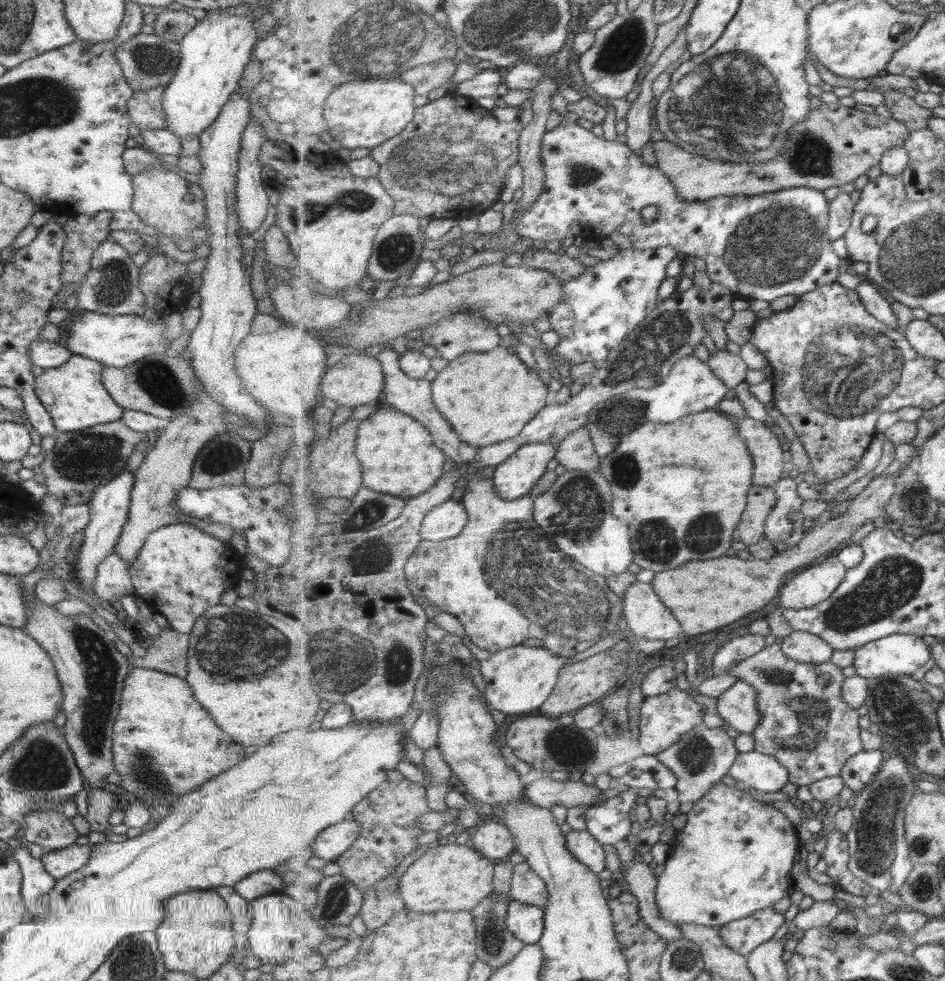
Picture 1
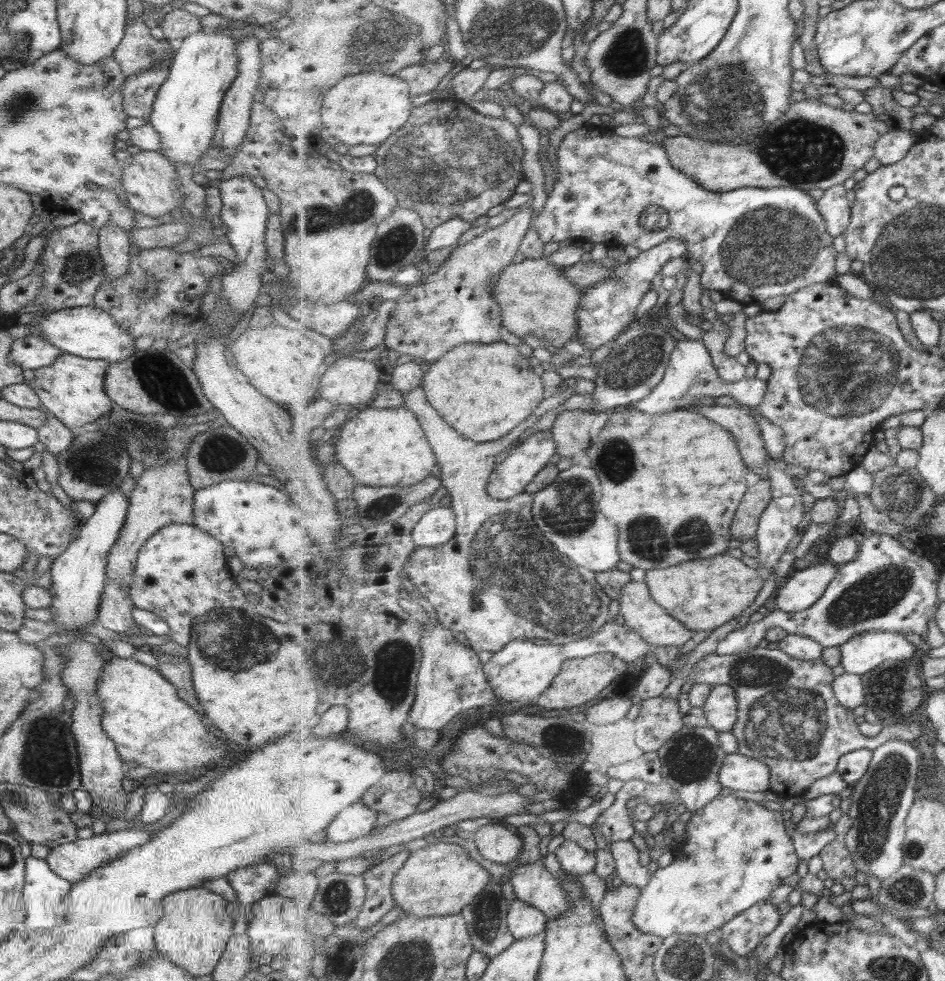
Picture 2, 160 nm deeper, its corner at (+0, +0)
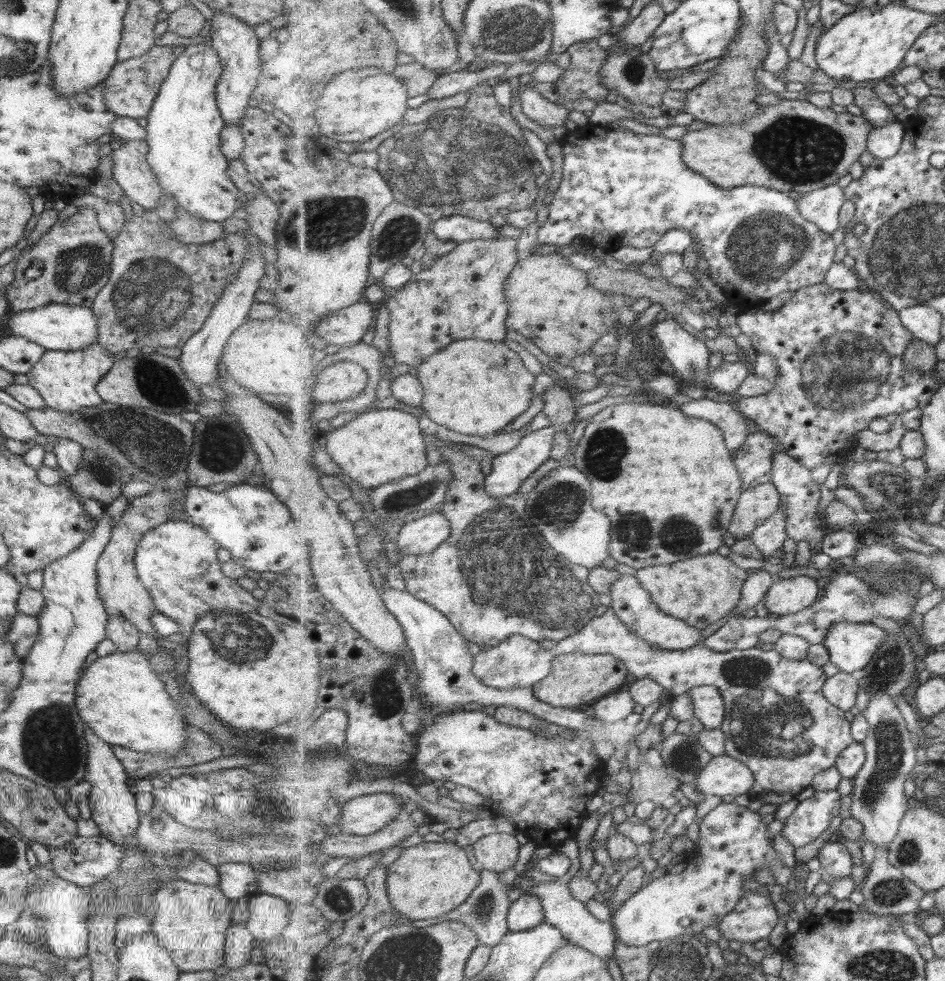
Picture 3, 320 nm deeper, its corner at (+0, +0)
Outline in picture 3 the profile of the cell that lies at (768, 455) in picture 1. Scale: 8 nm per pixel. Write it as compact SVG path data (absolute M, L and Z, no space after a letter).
M704 397L691 399L679 408L689 416L718 425L719 429L723 430L727 447L732 452L739 452L739 448L743 448L743 444L746 444L747 438L751 436L747 426L748 418L745 418L733 402L716 402Z

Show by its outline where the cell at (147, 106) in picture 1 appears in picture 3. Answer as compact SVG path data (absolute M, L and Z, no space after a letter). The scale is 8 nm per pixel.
M175 44L170 47L151 45L141 56L116 61L103 82L103 104L107 111L117 117L132 119L147 116L159 87L168 75L173 61L183 54L186 45Z

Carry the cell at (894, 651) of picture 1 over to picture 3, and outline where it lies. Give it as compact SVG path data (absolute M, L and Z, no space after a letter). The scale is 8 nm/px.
M840 622L830 628L824 645L839 670L859 675L886 641L886 634L872 623Z

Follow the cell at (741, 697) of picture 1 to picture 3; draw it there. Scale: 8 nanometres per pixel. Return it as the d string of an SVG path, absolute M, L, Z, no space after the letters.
M716 686L695 687L688 690L695 707L694 716L707 729L720 728L727 718L727 706Z

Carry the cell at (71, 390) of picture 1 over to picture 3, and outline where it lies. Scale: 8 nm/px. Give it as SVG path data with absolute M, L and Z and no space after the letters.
M93 341L76 351L43 351L26 376L28 385L39 393L47 407L59 412L71 412L103 402L95 385L115 361L116 356Z

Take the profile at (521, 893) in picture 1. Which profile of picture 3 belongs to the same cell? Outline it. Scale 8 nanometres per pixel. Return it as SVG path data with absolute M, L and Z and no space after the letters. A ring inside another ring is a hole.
M567 838L565 842L562 842L557 846L558 849L561 850L561 853L565 854L565 856L571 860L571 864L573 864L573 866L569 868L569 872L567 872L565 876L555 877L556 881L534 881L530 877L523 876L521 881L522 893L536 894L539 897L543 910L546 912L545 922L551 924L551 926L555 926L555 928L559 928L569 943L573 943L573 945L577 945L598 955L599 959L603 959L605 962L609 962L609 960L615 958L614 948L618 938L611 920L605 922L597 920L597 918L587 910L585 903L575 899L575 896L572 895L572 890L570 889L570 882L581 867L577 841L574 838ZM529 879L531 879L532 882L537 883L535 887L529 883Z

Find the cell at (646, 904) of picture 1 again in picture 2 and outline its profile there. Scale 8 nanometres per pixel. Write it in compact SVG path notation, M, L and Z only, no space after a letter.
M620 840L610 845L616 867L615 871L620 880L625 884L638 886L643 890L651 880L652 873L649 868L639 864L639 850L631 841Z

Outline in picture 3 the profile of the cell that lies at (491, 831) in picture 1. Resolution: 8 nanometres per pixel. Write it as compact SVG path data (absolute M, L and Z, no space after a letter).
M495 832L480 838L471 846L470 852L479 868L501 874L517 864L519 846L514 834Z

